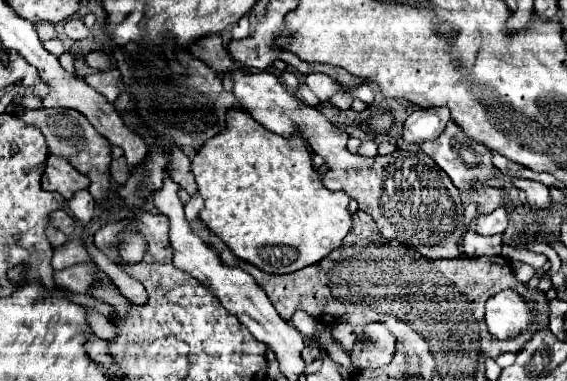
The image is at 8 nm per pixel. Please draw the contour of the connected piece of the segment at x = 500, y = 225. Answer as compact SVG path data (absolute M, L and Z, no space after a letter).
M497 207L493 213L481 215L477 221L477 233L479 235L497 235L497 233L505 233L507 229L507 211L503 207Z

